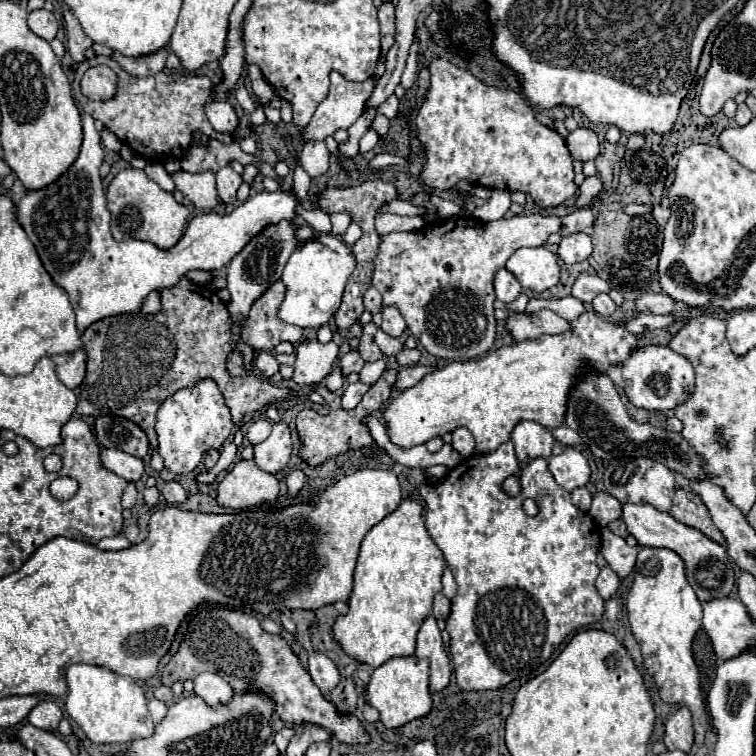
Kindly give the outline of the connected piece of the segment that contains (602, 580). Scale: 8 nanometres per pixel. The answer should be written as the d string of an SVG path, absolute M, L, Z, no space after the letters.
M604 566L604 568L600 570L598 578L596 578L596 590L598 590L598 594L600 594L604 600L608 600L608 598L612 598L612 596L616 594L618 588L620 588L620 578L618 578L618 574L616 574L610 566Z

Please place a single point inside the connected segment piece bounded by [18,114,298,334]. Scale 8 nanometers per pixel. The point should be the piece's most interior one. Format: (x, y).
(67, 221)

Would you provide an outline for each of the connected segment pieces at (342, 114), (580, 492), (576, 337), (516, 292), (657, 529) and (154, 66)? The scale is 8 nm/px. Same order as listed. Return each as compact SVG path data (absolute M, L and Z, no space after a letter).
M332 72L330 80L328 96L318 104L310 124L304 128L304 140L324 140L338 128L350 128L362 114L376 76L370 76L366 82L348 82L338 72Z
M576 488L576 490L572 490L570 492L570 496L572 496L572 502L574 502L574 506L578 506L580 510L588 510L590 508L590 502L592 502L592 496L590 496L590 492L586 490L586 488Z
M586 310L576 320L572 320L570 330L562 334L542 334L534 340L502 346L478 360L450 362L448 366L424 376L416 386L396 396L386 408L384 418L388 422L388 436L394 444L402 448L412 448L418 444L426 444L434 436L442 436L446 432L454 432L458 426L464 426L472 432L476 440L474 454L490 454L500 444L510 440L512 428L522 420L534 420L548 430L562 426L566 418L566 402L570 398L570 390L580 382L580 378L588 374L588 368L594 368L596 374L606 374L610 366L620 366L636 350L636 346L638 336L628 332L626 322L608 322L594 310Z
M498 270L496 280L494 280L494 288L496 288L496 298L500 302L508 302L508 304L514 302L520 296L520 292L522 292L520 282L508 270Z
M624 504L622 520L626 522L628 532L640 542L640 546L670 548L684 560L688 582L694 588L700 602L708 602L714 598L726 598L732 592L734 570L732 570L732 562L726 550L714 540L710 540L708 536L704 536L700 530L674 520L668 512L658 512L650 504Z
M162 48L154 54L146 54L146 56L138 56L138 58L126 58L118 52L112 54L114 60L120 62L120 66L132 74L132 76L152 76L152 74L158 74L164 70L164 64L166 64L166 58L168 58L168 50Z

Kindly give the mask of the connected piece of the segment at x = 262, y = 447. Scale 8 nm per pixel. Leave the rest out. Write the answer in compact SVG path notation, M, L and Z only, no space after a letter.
M284 422L272 426L272 434L254 446L254 460L266 472L280 472L292 454L292 434Z

